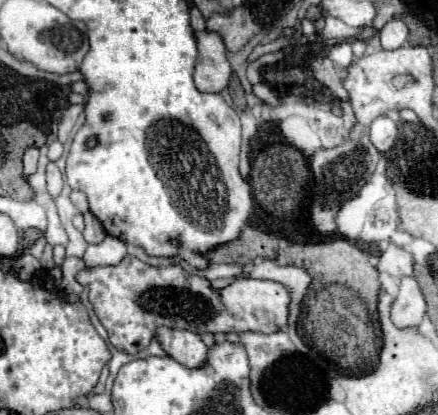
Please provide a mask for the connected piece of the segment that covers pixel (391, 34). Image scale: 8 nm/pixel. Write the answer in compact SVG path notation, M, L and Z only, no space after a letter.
M391 18L383 28L381 28L381 46L385 50L395 50L403 44L407 44L409 38L409 28L401 18Z

